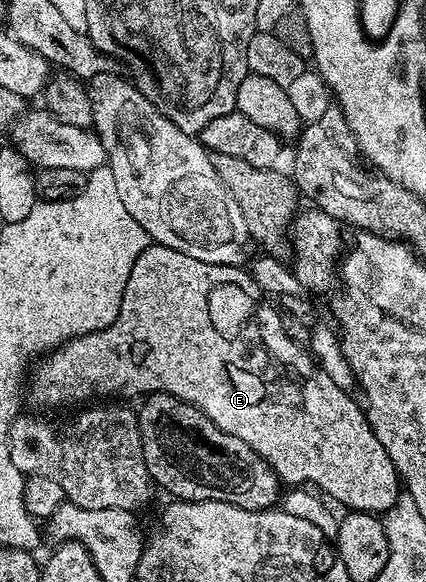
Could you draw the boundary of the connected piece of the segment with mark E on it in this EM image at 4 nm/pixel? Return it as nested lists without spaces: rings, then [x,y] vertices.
[[[150,244],[140,253],[138,260],[134,260],[134,268],[130,268],[130,276],[126,280],[126,288],[122,292],[122,308],[118,308],[118,316],[114,320],[114,324],[110,324],[98,332],[83,334],[80,338],[71,338],[69,342],[63,342],[55,350],[47,351],[35,363],[30,374],[32,398],[40,406],[72,406],[71,408],[76,408],[81,404],[91,403],[95,399],[92,398],[95,394],[109,394],[112,397],[109,399],[112,400],[132,400],[128,398],[137,397],[136,399],[139,399],[141,396],[150,394],[169,394],[182,399],[183,402],[189,402],[192,406],[197,406],[215,426],[222,428],[222,432],[230,432],[230,436],[238,436],[238,440],[246,440],[246,444],[250,444],[250,448],[254,448],[254,452],[258,452],[258,456],[262,456],[266,460],[266,464],[270,464],[272,471],[280,477],[281,483],[288,485],[289,482],[292,486],[304,486],[309,482],[310,485],[317,486],[322,493],[329,494],[334,501],[348,506],[344,508],[349,511],[383,515],[402,496],[402,479],[396,472],[395,464],[390,460],[386,448],[382,448],[361,403],[357,399],[356,403],[351,398],[353,395],[349,391],[334,384],[305,347],[294,344],[294,340],[290,340],[290,336],[286,336],[280,319],[281,311],[277,307],[275,310],[267,301],[271,302],[260,289],[260,285],[252,279],[252,275],[247,269],[240,266],[206,264],[202,260],[194,260],[194,256],[186,256],[174,248]]]

